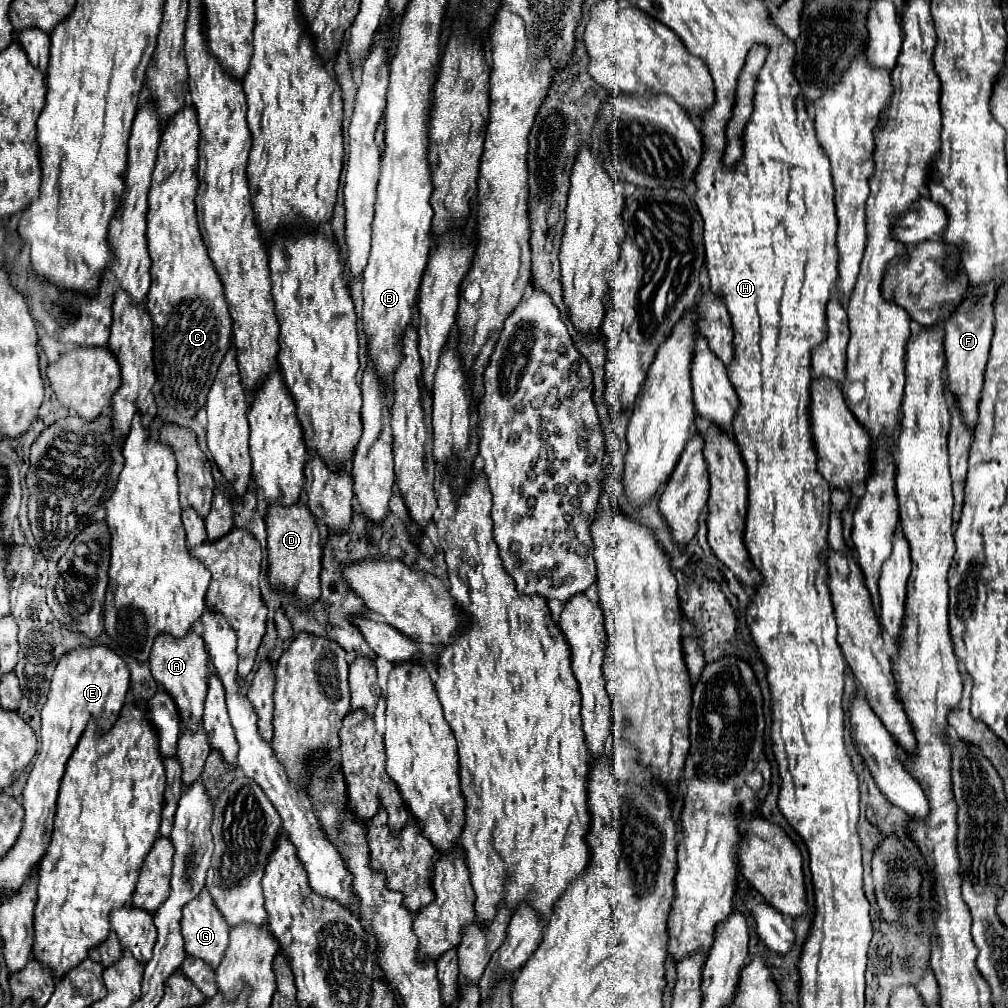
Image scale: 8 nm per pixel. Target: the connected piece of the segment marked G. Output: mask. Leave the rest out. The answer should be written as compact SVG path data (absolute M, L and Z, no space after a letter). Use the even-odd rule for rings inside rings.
M205 889L183 907L181 933L187 955L205 961L211 969L219 967L229 945L229 925Z

